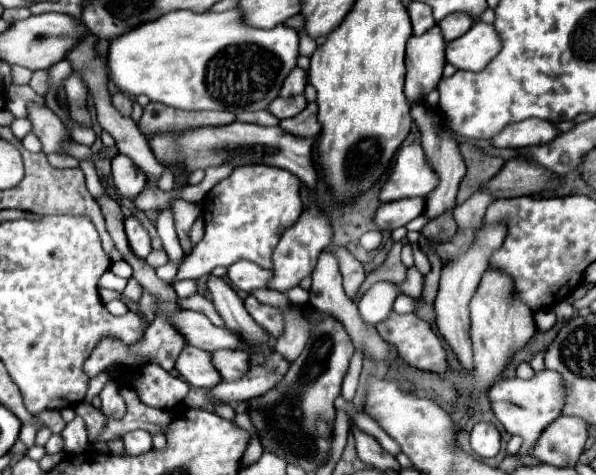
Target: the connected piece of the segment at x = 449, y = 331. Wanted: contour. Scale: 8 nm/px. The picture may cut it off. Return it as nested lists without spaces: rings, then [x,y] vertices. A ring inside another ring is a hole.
[[[490,224],[486,226],[476,238],[474,246],[458,256],[456,260],[448,262],[442,268],[442,278],[440,278],[440,290],[436,296],[436,330],[438,334],[446,340],[446,344],[452,348],[452,352],[456,354],[458,362],[462,364],[462,368],[466,368],[468,372],[472,372],[472,344],[470,344],[470,314],[468,314],[468,304],[476,292],[476,286],[482,278],[482,274],[488,268],[488,258],[490,254],[504,242],[504,234],[506,228],[504,224]]]

